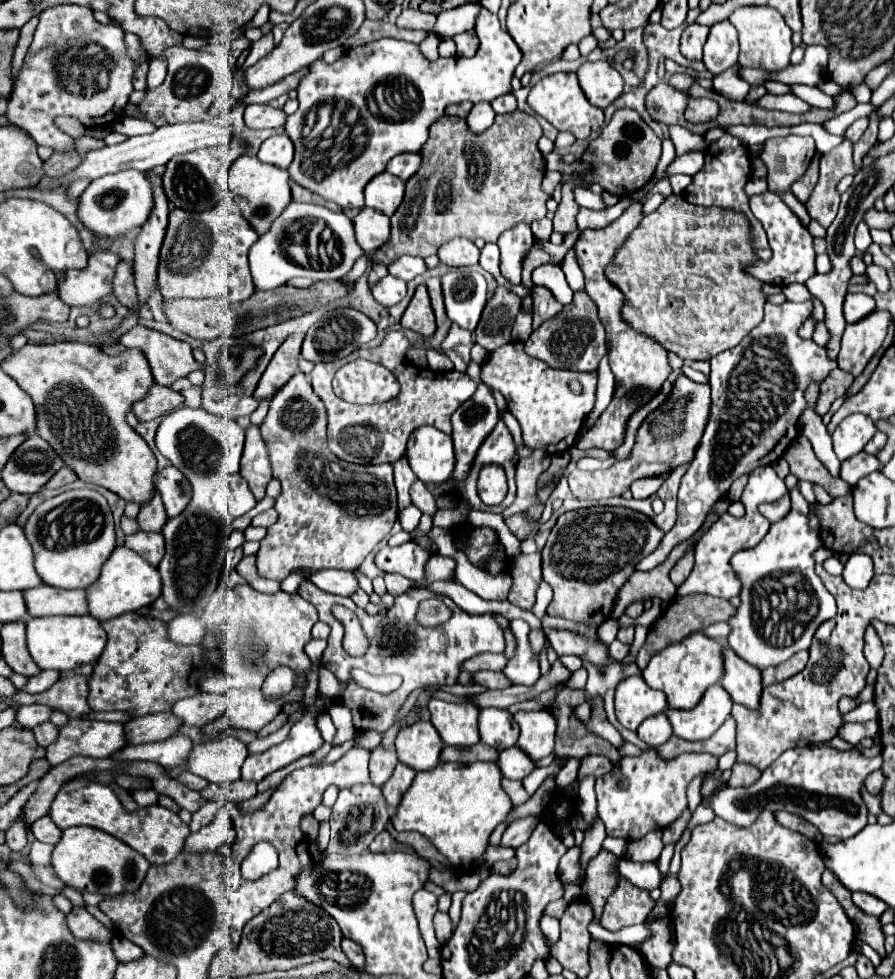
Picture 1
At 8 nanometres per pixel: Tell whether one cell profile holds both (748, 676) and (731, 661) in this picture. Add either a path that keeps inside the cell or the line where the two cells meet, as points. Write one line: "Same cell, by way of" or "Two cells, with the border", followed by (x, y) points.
Same cell, by way of (738, 672)

